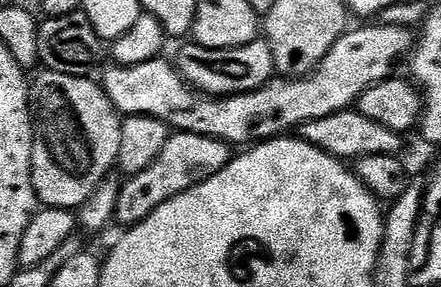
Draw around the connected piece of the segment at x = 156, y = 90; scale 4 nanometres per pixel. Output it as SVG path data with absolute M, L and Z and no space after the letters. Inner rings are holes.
M364 23L361 29L349 28L338 39L334 47L322 59L322 63L305 77L280 77L265 83L260 89L249 93L236 93L233 97L212 97L201 93L199 89L188 84L184 76L171 60L157 59L138 63L137 65L113 64L102 78L106 95L112 100L117 113L130 117L156 117L164 121L173 130L194 135L206 135L214 139L227 141L233 147L251 147L262 141L271 141L274 137L287 134L308 121L322 119L326 115L341 113L343 109L355 106L362 91L397 72L396 64L407 58L414 48L414 33L406 25L386 25L383 23Z

